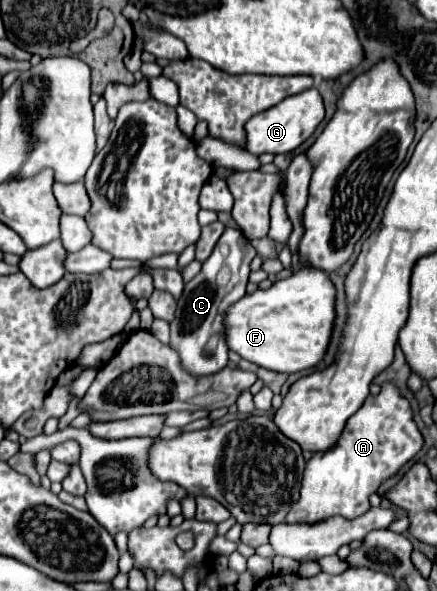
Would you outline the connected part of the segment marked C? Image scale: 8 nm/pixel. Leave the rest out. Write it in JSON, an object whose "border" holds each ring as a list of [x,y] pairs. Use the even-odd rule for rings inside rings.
{"border":[[[225,229],[211,257],[203,263],[201,271],[189,283],[185,283],[183,293],[177,299],[175,321],[169,323],[171,327],[169,347],[179,353],[179,361],[183,361],[183,369],[187,369],[187,373],[191,373],[193,377],[219,373],[227,365],[223,315],[229,305],[233,305],[245,295],[249,265],[255,255],[257,253],[253,245],[243,237],[239,229]]]}

